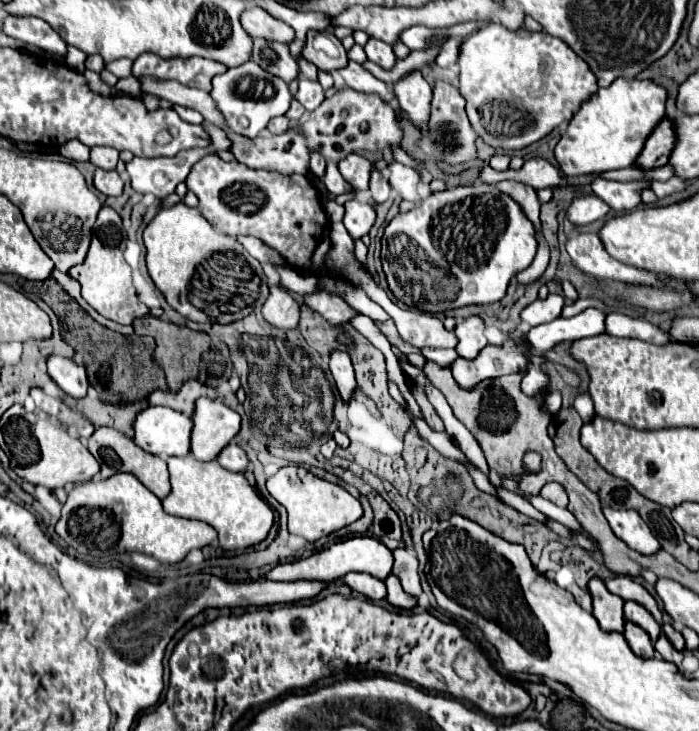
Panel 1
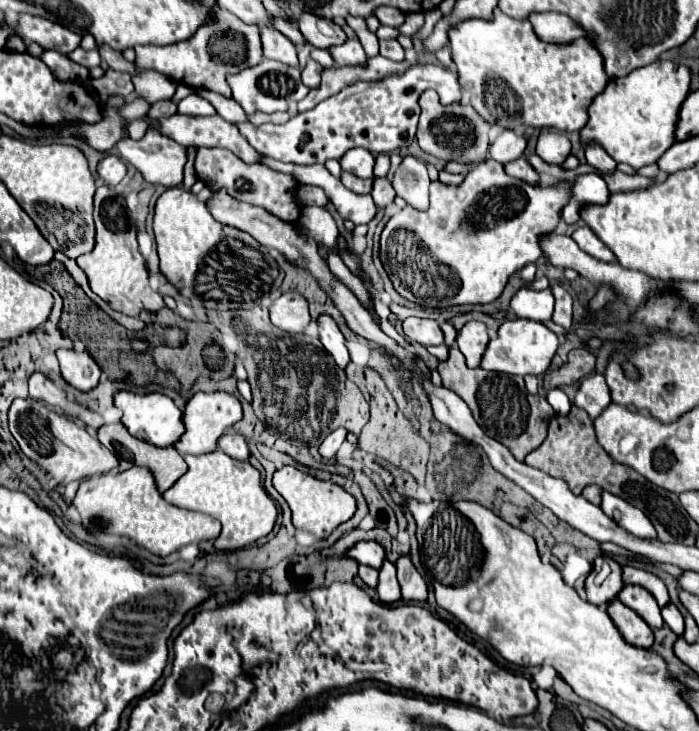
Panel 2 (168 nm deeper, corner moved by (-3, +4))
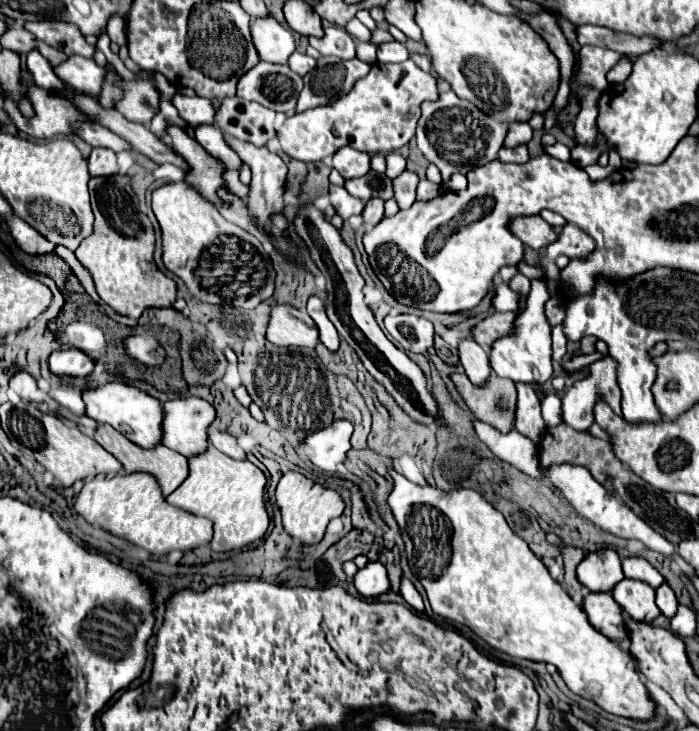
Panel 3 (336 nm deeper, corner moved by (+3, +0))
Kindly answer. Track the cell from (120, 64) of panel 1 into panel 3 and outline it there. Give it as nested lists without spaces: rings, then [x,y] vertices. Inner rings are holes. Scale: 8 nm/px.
[[[119,15],[110,18],[107,24],[107,33],[111,40],[120,47],[127,44],[126,25]]]

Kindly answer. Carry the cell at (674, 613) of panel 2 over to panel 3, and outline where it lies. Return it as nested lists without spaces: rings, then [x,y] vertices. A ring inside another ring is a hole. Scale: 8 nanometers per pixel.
[[[664,581],[658,589],[656,589],[656,605],[660,607],[660,611],[670,619],[672,615],[676,615],[676,607],[678,607],[678,599],[672,591],[672,587]]]

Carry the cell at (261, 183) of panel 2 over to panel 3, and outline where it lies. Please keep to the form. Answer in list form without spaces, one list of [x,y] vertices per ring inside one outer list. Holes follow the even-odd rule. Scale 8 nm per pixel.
[[[214,125],[196,127],[196,141],[210,155],[222,159],[228,169],[238,169],[240,167],[240,157],[236,155],[236,151],[232,151],[232,147],[228,147],[228,143],[224,139],[224,133],[218,127],[214,127]]]

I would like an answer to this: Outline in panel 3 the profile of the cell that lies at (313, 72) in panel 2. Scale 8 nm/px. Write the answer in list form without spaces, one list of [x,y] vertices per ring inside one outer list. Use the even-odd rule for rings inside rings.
[[[296,51],[296,53],[290,57],[288,65],[290,65],[290,69],[296,71],[298,75],[306,75],[306,73],[316,65],[316,59],[308,57],[306,53],[298,53],[298,51]]]

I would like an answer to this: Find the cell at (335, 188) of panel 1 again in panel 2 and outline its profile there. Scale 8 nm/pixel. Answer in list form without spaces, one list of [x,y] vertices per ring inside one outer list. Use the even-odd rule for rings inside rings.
[[[342,171],[340,181],[354,193],[370,193],[370,189],[372,189],[372,179],[358,179],[356,175],[350,175],[346,171]]]

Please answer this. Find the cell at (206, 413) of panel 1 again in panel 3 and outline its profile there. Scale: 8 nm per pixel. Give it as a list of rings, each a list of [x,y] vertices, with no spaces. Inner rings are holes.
[[[200,397],[170,399],[162,403],[162,445],[192,457],[206,449],[206,429],[214,421],[216,411]]]

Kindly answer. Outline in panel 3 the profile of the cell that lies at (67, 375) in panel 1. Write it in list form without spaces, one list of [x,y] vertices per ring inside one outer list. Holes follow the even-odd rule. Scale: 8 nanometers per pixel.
[[[62,349],[50,355],[50,371],[54,375],[88,377],[94,371],[94,359],[80,349]]]

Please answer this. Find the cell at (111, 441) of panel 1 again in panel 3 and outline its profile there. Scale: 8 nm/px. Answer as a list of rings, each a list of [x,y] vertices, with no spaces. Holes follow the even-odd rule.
[[[98,425],[96,433],[94,433],[94,439],[104,447],[108,449],[120,463],[122,467],[126,469],[126,473],[136,473],[136,471],[144,471],[144,473],[150,473],[158,479],[160,487],[162,487],[162,493],[164,497],[168,497],[176,487],[180,487],[184,483],[184,479],[188,477],[188,459],[164,445],[156,445],[154,449],[142,449],[138,445],[134,445],[130,439],[126,439],[122,433],[118,433],[116,429],[112,429],[110,425]]]

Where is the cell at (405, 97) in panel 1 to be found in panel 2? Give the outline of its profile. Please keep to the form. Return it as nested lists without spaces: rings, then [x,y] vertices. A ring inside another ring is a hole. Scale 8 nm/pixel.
[[[434,89],[424,91],[424,95],[420,95],[418,105],[422,109],[420,113],[420,121],[418,121],[418,145],[422,147],[422,151],[446,159],[446,161],[462,161],[462,163],[478,163],[484,159],[486,151],[488,151],[488,129],[490,125],[480,119],[480,115],[472,109],[472,105],[468,103],[460,103],[460,105],[452,105],[452,107],[444,107],[438,101],[438,93]]]

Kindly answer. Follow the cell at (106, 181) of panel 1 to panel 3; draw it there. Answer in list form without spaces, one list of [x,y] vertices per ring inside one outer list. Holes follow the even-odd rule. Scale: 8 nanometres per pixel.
[[[94,147],[92,153],[90,153],[90,157],[88,157],[88,163],[90,163],[90,175],[92,177],[118,173],[116,153],[108,151],[106,147]]]

